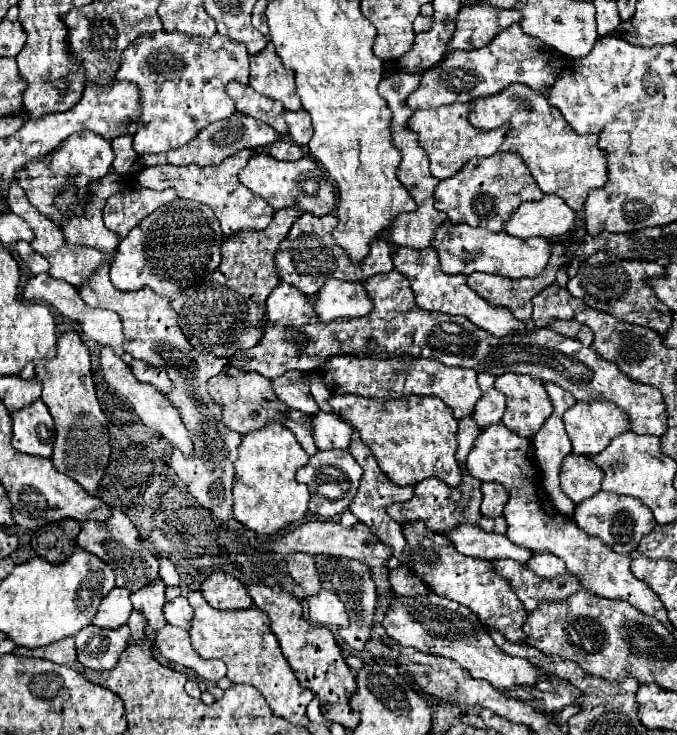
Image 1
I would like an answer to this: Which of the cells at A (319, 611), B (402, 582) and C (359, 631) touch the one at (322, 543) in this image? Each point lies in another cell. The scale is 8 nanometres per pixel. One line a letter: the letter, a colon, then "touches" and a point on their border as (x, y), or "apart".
A: apart
B: touches (387, 578)
C: touches (371, 578)

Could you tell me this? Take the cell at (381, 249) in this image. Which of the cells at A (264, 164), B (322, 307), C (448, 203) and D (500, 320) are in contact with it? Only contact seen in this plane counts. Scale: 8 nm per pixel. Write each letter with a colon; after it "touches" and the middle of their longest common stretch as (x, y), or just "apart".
A: touches (316, 214)
B: touches (335, 278)
C: apart
D: touches (392, 262)

